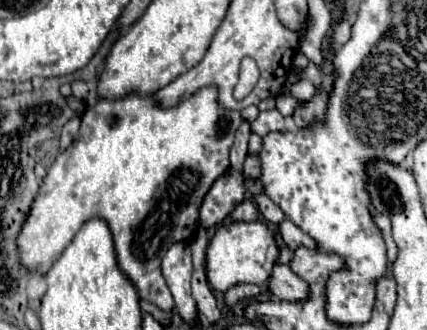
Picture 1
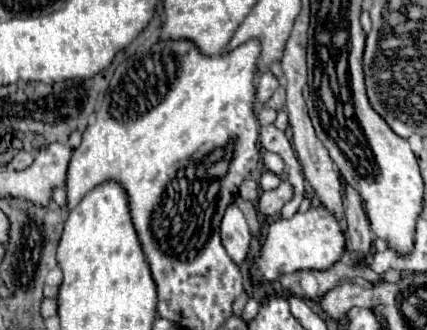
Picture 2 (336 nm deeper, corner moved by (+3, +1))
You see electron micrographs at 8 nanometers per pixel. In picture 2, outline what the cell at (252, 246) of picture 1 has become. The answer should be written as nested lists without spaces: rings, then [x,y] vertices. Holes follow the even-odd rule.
[[[324,206],[310,208],[308,212],[296,212],[290,220],[278,218],[270,224],[260,258],[252,268],[252,278],[260,282],[274,282],[280,274],[290,274],[296,270],[328,270],[344,256],[344,252],[346,234],[342,222]]]

